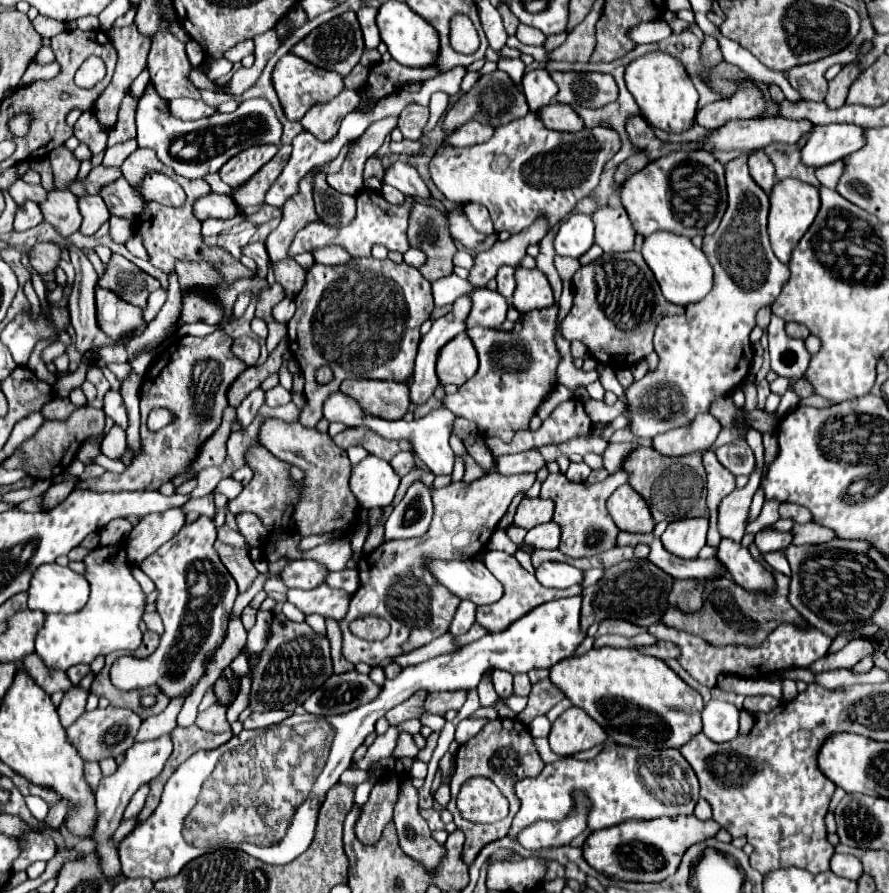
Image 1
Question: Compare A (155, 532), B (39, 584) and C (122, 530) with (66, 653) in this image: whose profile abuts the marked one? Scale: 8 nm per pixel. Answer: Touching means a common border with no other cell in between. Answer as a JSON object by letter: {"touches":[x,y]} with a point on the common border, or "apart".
{"A":{"touches":[126,554]},"B":{"touches":[83,606]},"C":{"touches":[111,544]}}

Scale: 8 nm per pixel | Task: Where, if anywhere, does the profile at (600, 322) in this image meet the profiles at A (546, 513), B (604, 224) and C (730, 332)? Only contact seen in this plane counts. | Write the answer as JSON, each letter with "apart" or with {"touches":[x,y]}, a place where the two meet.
{"A":"apart","B":{"touches":[618,252]},"C":{"touches":[659,321]}}

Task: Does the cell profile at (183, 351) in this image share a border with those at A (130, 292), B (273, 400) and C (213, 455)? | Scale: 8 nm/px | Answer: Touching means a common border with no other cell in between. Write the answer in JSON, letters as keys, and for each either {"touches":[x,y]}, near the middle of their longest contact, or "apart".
{"A":"apart","B":"apart","C":{"touches":[209,438]}}

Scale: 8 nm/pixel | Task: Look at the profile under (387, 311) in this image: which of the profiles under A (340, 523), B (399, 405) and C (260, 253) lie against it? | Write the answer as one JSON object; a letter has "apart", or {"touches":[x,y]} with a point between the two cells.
{"A":{"touches":[305,425]},"B":{"touches":[372,379]},"C":"apart"}

